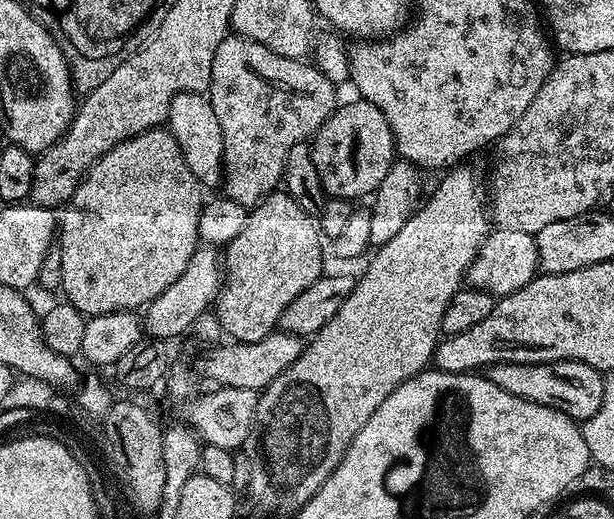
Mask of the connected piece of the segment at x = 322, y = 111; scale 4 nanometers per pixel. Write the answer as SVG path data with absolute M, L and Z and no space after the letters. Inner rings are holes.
M230 36L223 40L223 44L219 44L211 76L213 81L209 84L207 97L215 108L215 116L219 116L223 132L223 194L235 200L235 204L252 208L282 185L287 152L291 152L297 142L304 142L316 134L320 126L333 115L339 105L338 87L308 61L284 58L271 52L271 48L240 36Z

